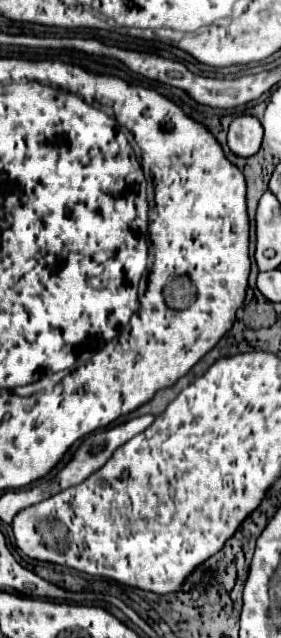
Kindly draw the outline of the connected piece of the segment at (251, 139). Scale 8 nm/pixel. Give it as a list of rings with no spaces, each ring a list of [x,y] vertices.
[[[240,114],[232,120],[228,130],[228,146],[238,156],[252,156],[262,142],[262,124],[256,116]]]

